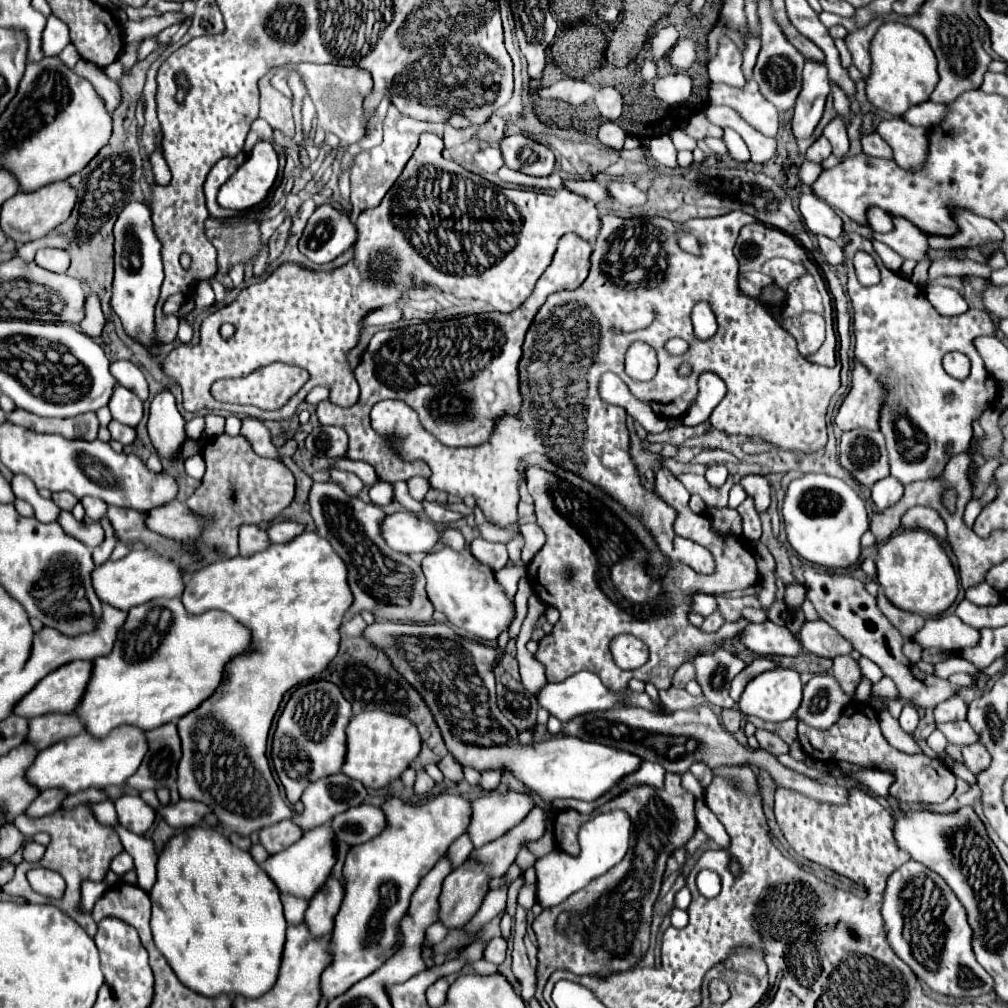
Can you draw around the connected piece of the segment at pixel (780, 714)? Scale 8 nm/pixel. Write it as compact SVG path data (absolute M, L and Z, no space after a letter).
M776 668L754 678L740 696L740 712L766 722L784 722L794 716L802 700L800 674L790 668Z

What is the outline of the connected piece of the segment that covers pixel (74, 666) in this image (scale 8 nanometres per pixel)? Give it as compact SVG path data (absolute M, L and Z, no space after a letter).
M74 660L74 662L68 662L64 666L60 666L58 670L50 672L46 678L42 678L36 688L26 694L14 708L14 714L18 716L24 716L24 718L34 718L38 714L48 714L48 712L62 712L62 714L68 714L68 712L74 712L76 706L82 702L84 694L86 694L86 688L88 688L88 682L92 678L92 660Z

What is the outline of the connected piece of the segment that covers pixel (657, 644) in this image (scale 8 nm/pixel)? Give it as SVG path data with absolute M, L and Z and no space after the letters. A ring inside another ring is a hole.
M528 466L524 470L524 478L536 504L538 526L546 534L546 544L528 564L528 582L546 606L554 606L560 612L560 620L554 624L552 632L538 642L538 652L534 654L536 660L544 664L548 682L562 682L580 670L588 670L598 674L604 686L614 692L624 690L630 678L652 682L658 690L666 690L672 686L672 676L680 664L696 654L714 650L718 642L726 640L728 644L749 624L745 618L739 617L733 623L725 623L716 634L702 634L688 622L690 598L694 594L746 590L748 586L760 584L762 574L746 540L742 542L740 536L714 532L706 514L690 510L690 494L670 474L670 470L658 470L656 494L676 510L674 532L706 546L714 554L716 574L712 576L700 576L694 570L672 562L670 570L660 580L652 578L646 570L646 548L636 540L632 530L610 512L608 506L570 482L562 482L540 466ZM566 570L572 570L570 578L566 576ZM618 634L638 636L650 648L650 660L638 670L618 668L608 650L610 640ZM656 666L660 666L660 672L654 672Z

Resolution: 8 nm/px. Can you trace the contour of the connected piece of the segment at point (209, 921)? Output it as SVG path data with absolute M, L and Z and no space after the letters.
M206 826L176 834L158 858L158 880L150 890L150 900L154 944L186 988L208 998L220 994L258 998L274 986L286 942L286 920L276 884L254 862L250 852L242 852L222 833Z

